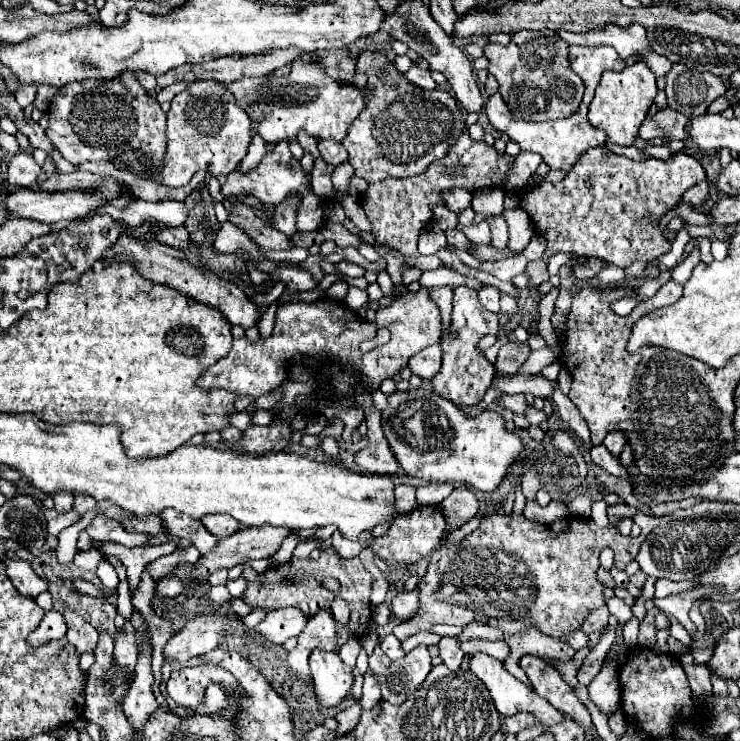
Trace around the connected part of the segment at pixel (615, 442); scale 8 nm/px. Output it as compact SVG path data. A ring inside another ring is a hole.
M612 433L610 437L606 437L606 439L604 439L604 447L606 447L614 457L618 457L618 455L622 453L624 445L626 445L624 433Z

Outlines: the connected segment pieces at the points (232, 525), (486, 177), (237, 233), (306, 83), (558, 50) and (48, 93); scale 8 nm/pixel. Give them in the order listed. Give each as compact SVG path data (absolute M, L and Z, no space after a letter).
M208 515L208 517L202 519L202 523L218 539L230 537L234 531L240 529L240 523L234 521L234 517L228 517L228 515Z
M464 133L458 139L458 143L448 149L448 155L428 165L424 173L408 179L386 179L368 185L362 207L366 211L366 217L372 223L372 235L376 237L378 243L388 245L400 251L402 255L418 257L418 237L422 229L432 221L434 207L444 205L442 191L458 189L458 187L470 193L484 187L504 189L508 185L514 159L516 157L508 153L498 153L494 147L486 145L484 141L474 141L470 139L468 133Z
M230 221L222 223L222 227L216 235L216 241L214 241L214 249L220 253L234 253L238 249L242 249L242 251L246 249L256 261L266 261L266 257L260 253L258 243L244 229L236 227Z
M294 61L292 71L286 77L244 77L240 81L226 83L226 87L234 93L236 103L250 115L252 125L270 145L290 137L296 139L300 129L306 129L316 139L342 141L352 121L364 109L362 89L332 81L320 63Z
M518 31L512 35L508 47L488 43L484 47L484 57L488 57L488 71L500 83L498 91L516 119L548 121L572 117L572 113L576 113L584 95L584 81L572 71L568 43L564 43L556 31Z
M40 85L38 87L38 93L36 93L36 99L34 99L34 109L40 109L40 111L46 111L52 97L58 93L60 89L52 89L52 85Z

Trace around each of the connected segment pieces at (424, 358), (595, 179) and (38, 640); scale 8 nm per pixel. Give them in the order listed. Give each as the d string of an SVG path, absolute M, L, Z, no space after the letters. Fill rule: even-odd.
M440 341L434 345L428 345L426 349L422 349L420 355L414 355L408 363L410 371L416 373L422 379L432 379L436 375L436 371L440 369Z
M604 145L586 151L562 181L542 181L540 187L528 191L520 201L520 207L532 217L534 229L548 241L544 257L528 263L530 281L536 287L548 281L546 265L558 251L598 257L618 267L628 267L638 259L652 261L668 253L670 245L664 245L662 231L656 225L648 225L648 221L658 221L680 203L688 187L704 179L702 165L686 153L674 153L668 161L648 159L640 163L614 153L606 155ZM586 179L590 185L586 185Z
M50 609L44 613L40 625L28 635L28 645L40 647L40 645L46 645L48 641L60 639L64 635L66 635L66 623L64 623L62 613Z

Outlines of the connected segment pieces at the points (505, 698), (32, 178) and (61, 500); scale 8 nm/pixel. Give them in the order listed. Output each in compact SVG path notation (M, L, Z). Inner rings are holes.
M480 651L478 653L470 653L468 657L470 657L468 659L468 669L488 687L498 713L502 713L502 715L516 715L520 711L528 711L528 713L536 715L542 725L558 725L558 721L562 719L562 713L558 709L554 709L552 705L548 705L548 701L538 697L528 685L520 683L514 675L510 675L502 661L494 659L494 657L486 655L486 653L480 653Z
M16 153L8 163L8 183L12 187L36 187L40 177L40 167L30 153Z
M56 493L54 495L54 509L58 511L58 513L66 513L66 511L70 511L72 509L72 503L74 503L74 497L70 495L70 493Z

